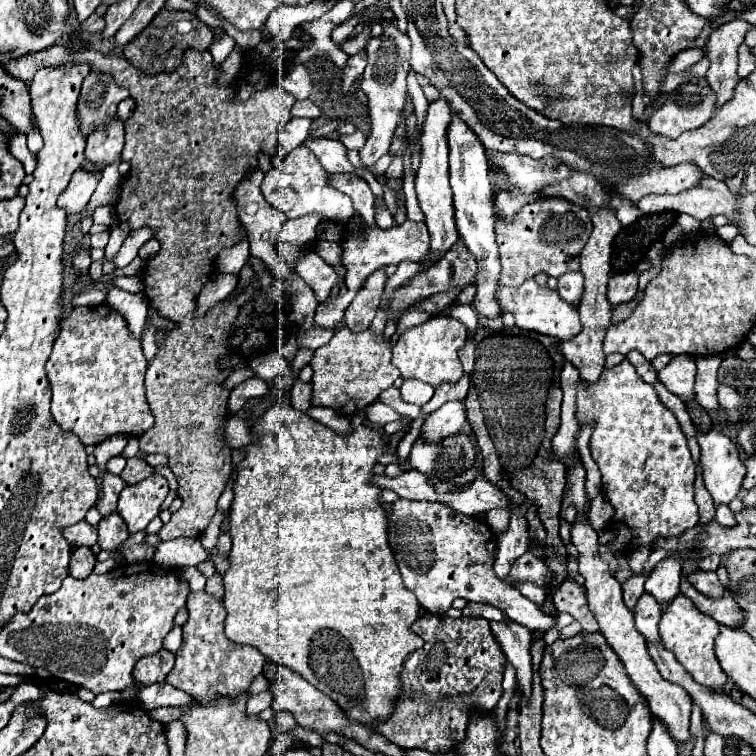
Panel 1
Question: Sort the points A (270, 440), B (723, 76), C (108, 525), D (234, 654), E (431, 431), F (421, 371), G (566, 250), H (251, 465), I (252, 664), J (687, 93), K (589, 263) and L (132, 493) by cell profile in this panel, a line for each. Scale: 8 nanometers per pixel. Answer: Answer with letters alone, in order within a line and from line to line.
A H
B
C
D I
E
F
G
J
K
L

